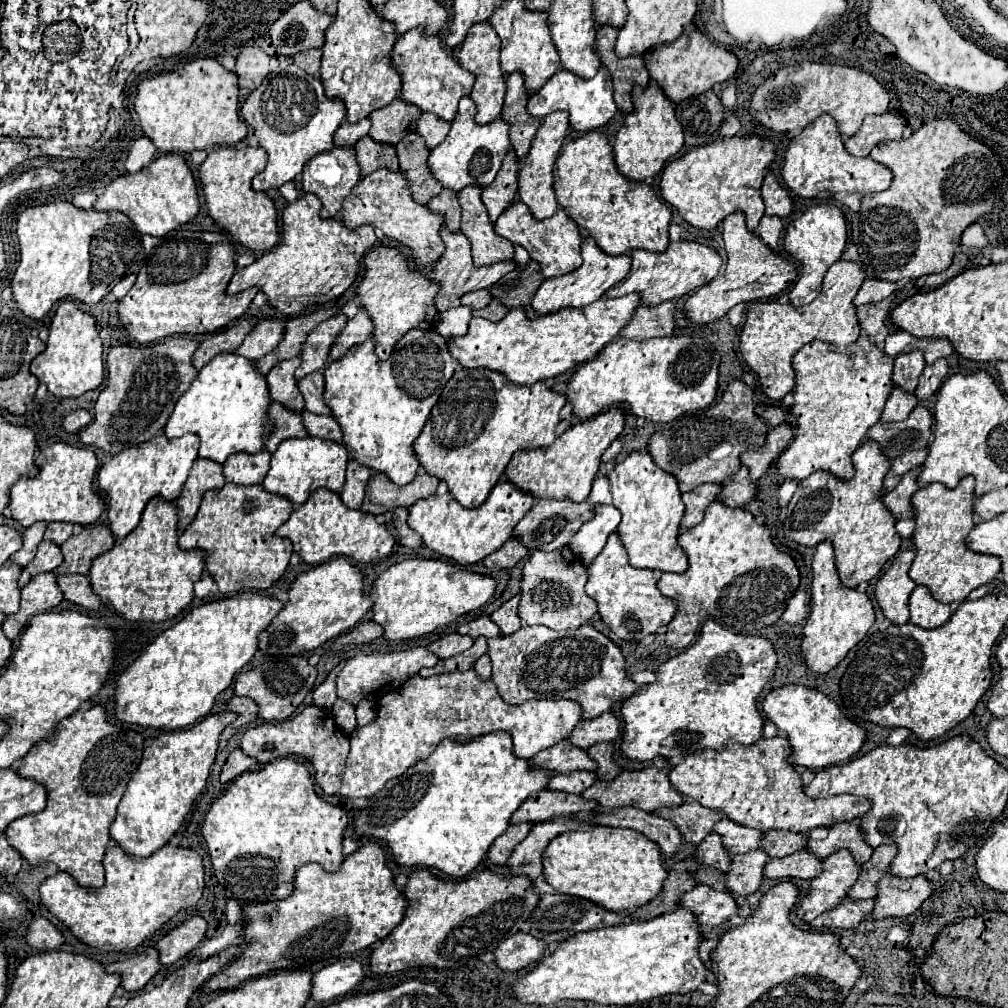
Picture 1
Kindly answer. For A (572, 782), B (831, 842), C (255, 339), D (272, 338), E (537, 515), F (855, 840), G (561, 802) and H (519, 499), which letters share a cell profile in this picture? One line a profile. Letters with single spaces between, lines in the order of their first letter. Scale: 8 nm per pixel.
A
B F
C D
E
G
H

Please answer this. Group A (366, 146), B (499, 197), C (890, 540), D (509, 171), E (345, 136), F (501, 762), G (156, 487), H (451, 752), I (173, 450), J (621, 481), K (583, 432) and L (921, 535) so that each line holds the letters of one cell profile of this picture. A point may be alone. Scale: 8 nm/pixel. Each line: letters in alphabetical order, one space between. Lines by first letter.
A
B D
C
E
F H
G I
J
K
L

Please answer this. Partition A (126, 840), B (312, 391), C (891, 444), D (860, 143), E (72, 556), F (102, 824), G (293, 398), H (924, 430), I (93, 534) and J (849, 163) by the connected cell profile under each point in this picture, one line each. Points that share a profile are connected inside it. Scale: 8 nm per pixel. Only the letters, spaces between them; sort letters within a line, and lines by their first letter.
A
B
C H
D
E I
F
G
J

